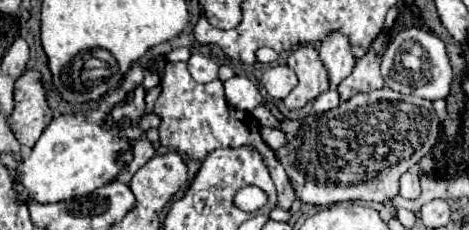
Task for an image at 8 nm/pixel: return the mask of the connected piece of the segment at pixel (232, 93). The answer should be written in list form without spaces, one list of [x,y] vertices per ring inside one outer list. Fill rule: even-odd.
[[[232,77],[224,83],[224,89],[226,89],[226,103],[230,103],[230,107],[238,111],[252,111],[258,105],[265,105],[279,121],[286,119],[272,101],[266,101],[258,93],[256,85],[248,77]]]

